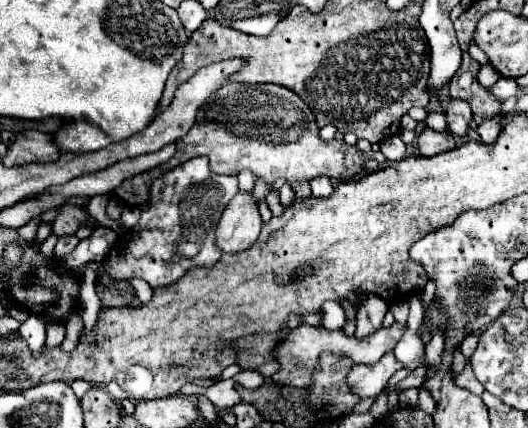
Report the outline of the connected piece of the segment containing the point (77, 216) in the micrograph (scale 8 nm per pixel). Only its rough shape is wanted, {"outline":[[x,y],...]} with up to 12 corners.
{"outline":[[64,205],[52,233],[72,235],[90,223],[86,207]]}

